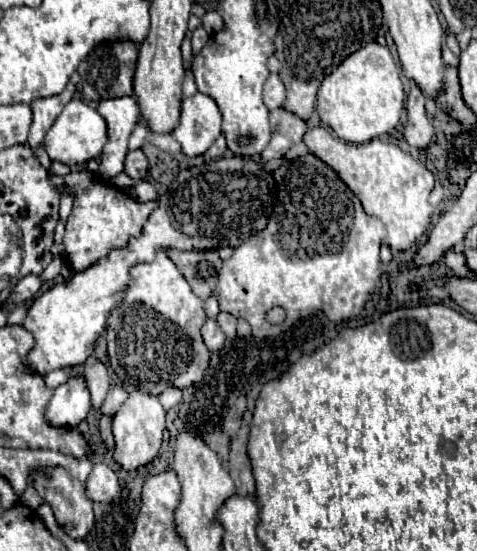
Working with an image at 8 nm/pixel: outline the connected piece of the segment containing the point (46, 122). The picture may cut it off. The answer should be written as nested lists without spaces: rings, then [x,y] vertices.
[[[68,82],[68,86],[64,88],[62,94],[52,96],[52,98],[40,98],[34,100],[30,104],[32,108],[32,126],[30,126],[30,136],[28,136],[28,144],[36,150],[38,146],[44,146],[44,136],[50,130],[50,126],[54,124],[54,120],[58,118],[58,114],[62,112],[64,104],[68,104],[74,98],[76,86],[72,82]]]

